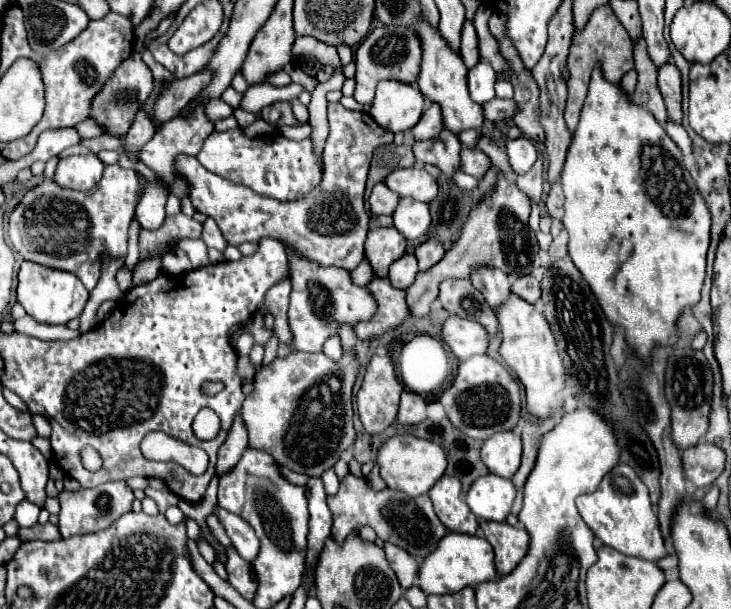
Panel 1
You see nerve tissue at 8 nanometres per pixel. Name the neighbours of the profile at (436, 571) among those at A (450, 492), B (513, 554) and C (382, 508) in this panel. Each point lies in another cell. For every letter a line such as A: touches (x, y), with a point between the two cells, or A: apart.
A: touches (460, 532)
B: touches (494, 555)
C: touches (435, 547)

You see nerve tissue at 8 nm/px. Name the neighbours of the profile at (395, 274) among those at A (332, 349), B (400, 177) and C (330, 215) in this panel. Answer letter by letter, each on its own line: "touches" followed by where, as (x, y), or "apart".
A: apart
B: apart
C: apart

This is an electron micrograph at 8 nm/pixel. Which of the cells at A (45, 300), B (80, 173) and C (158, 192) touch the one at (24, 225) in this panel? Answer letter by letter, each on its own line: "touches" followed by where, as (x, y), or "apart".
A: touches (59, 269)
B: touches (79, 190)
C: touches (135, 207)

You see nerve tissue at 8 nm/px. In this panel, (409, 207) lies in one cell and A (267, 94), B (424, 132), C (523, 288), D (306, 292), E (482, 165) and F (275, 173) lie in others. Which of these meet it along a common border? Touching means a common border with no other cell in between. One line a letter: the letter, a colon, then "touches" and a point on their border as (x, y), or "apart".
A: apart
B: apart
C: apart
D: apart
E: apart
F: apart

